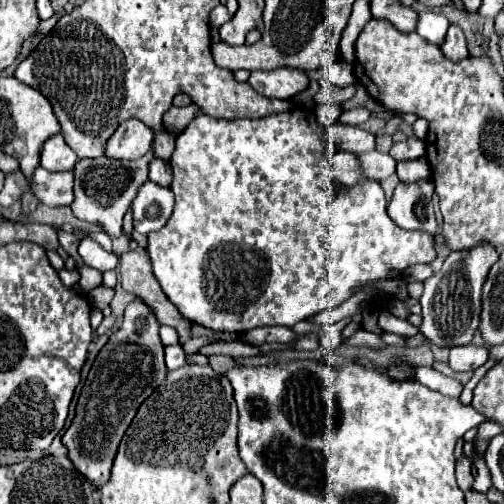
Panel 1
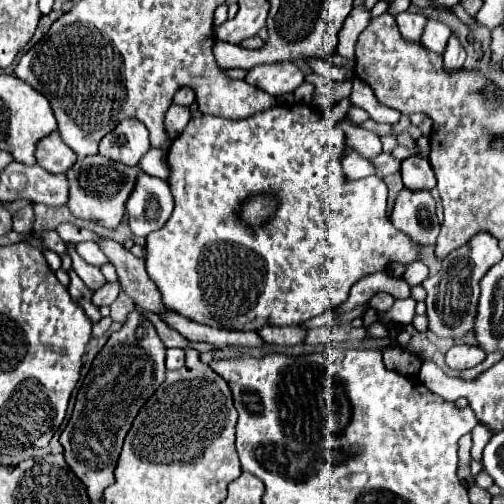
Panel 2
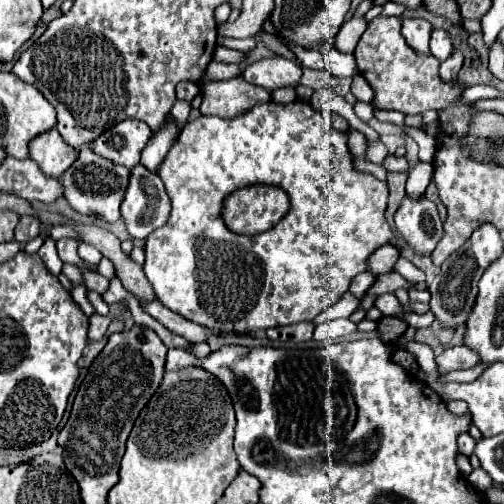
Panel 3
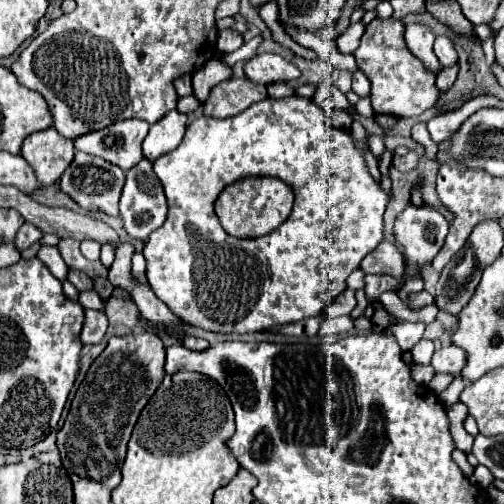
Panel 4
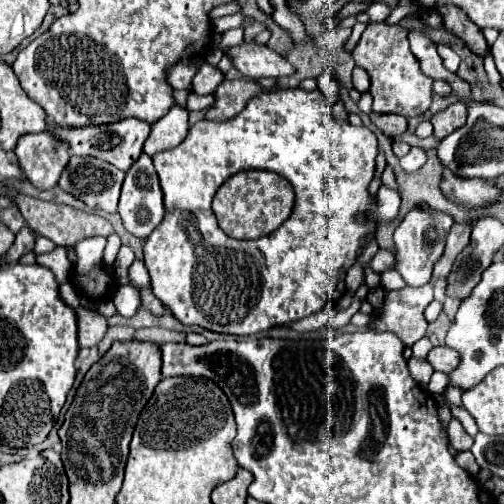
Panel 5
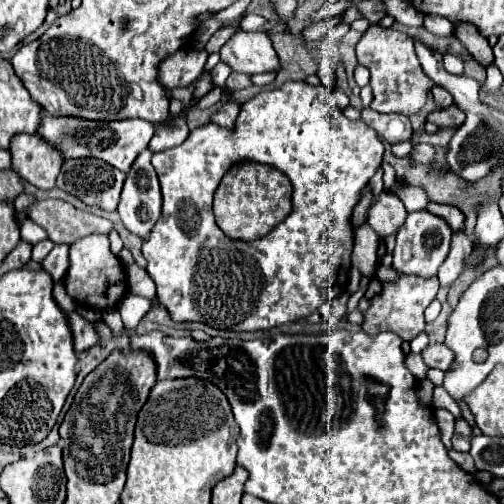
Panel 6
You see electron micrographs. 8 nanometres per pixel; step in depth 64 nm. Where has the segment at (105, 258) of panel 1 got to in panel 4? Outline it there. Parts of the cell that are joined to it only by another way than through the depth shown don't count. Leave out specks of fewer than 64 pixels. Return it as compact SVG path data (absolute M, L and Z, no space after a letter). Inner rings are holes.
M84 240L84 242L80 244L82 256L84 256L86 260L90 260L90 262L100 260L100 248L102 248L102 244L96 242L96 240Z

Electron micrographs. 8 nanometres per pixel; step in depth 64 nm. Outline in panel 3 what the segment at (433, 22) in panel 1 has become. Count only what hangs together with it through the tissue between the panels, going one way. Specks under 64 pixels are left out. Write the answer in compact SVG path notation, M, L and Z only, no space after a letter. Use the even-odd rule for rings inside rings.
M434 30L434 32L432 32L430 52L432 52L440 62L444 62L444 60L448 60L448 58L452 56L454 48L452 48L452 42L450 42L448 32L444 32L444 30Z

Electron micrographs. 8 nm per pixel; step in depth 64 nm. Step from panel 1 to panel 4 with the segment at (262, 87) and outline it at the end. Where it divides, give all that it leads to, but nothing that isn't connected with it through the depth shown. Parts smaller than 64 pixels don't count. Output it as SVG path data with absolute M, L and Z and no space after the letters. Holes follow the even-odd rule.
M258 54L244 64L246 76L256 84L286 82L300 76L300 70L278 54Z

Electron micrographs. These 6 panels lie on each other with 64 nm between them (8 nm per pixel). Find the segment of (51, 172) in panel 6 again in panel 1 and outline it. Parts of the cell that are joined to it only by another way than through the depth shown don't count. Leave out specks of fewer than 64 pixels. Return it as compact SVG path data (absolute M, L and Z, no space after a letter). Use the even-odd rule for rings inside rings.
M56 134L48 142L44 142L42 152L40 152L40 166L50 172L72 170L76 160L78 160L76 152L72 152L72 148L68 148L62 134Z

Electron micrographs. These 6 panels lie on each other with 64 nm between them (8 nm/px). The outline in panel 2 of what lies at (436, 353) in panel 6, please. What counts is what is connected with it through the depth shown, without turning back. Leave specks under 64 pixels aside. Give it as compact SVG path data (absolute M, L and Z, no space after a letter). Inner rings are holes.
M452 346L446 352L446 366L452 370L474 368L486 358L486 354L478 346Z

